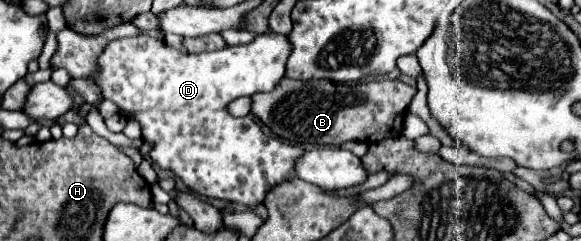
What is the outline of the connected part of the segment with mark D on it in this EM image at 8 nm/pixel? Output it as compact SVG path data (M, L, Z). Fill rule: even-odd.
M260 34L256 36L254 42L250 44L240 44L240 46L228 46L224 50L216 50L216 52L202 52L202 54L184 54L180 50L176 50L174 46L166 44L164 40L158 40L158 38L152 38L152 36L136 36L136 38L118 38L118 40L112 40L104 52L100 54L98 58L98 70L94 74L94 80L98 82L98 86L102 88L102 94L106 100L112 100L122 112L128 114L130 120L136 120L142 128L142 140L146 140L152 148L150 148L150 158L154 164L158 164L162 170L168 170L172 172L192 194L196 196L204 196L204 198L218 198L218 200L226 200L226 202L238 202L246 208L256 208L258 204L264 202L264 196L276 186L280 184L282 180L292 180L296 178L296 160L300 160L300 156L304 156L304 148L302 146L292 146L292 144L286 144L286 142L280 142L280 140L274 140L274 138L268 138L260 126L254 122L252 116L232 116L228 112L228 104L240 96L252 96L252 94L258 94L258 92L270 92L272 88L276 88L276 84L282 80L284 76L284 66L286 66L286 60L288 60L288 54L290 54L290 42L286 36L280 36L280 34Z

